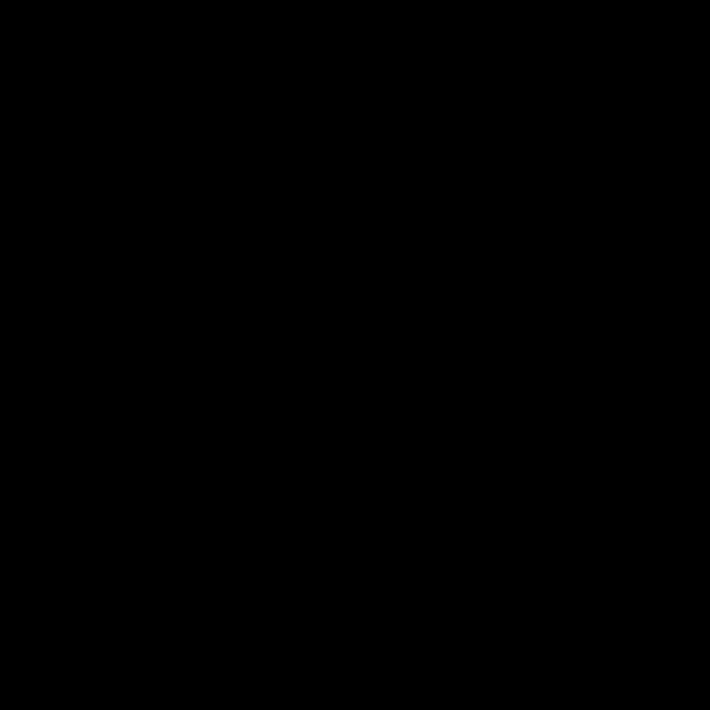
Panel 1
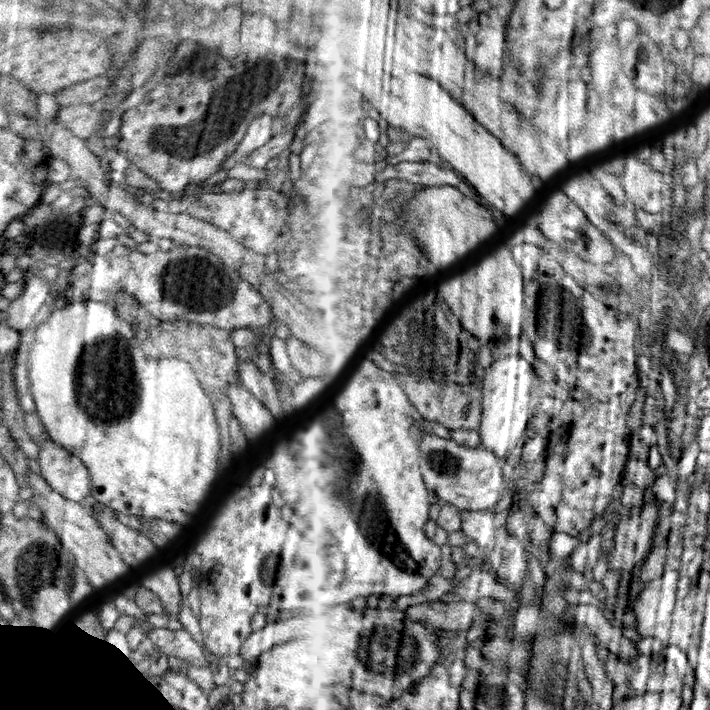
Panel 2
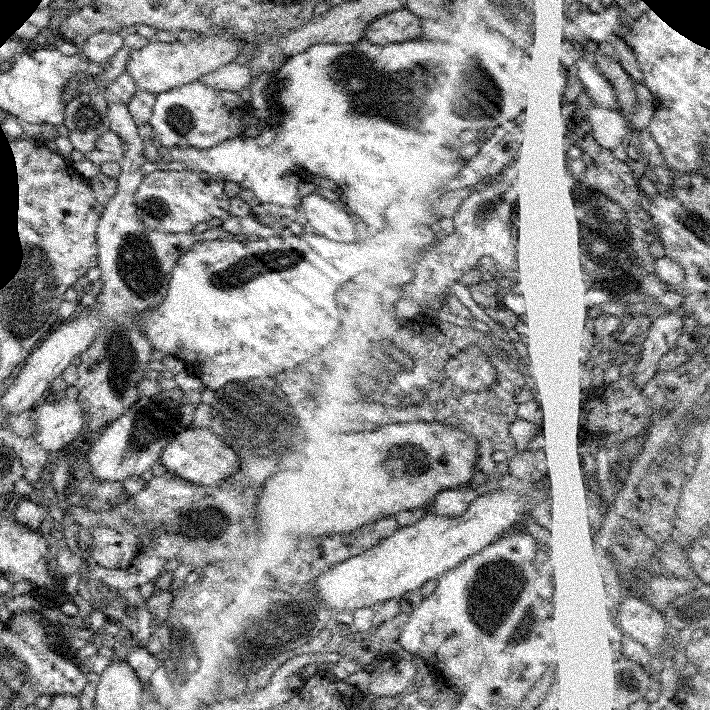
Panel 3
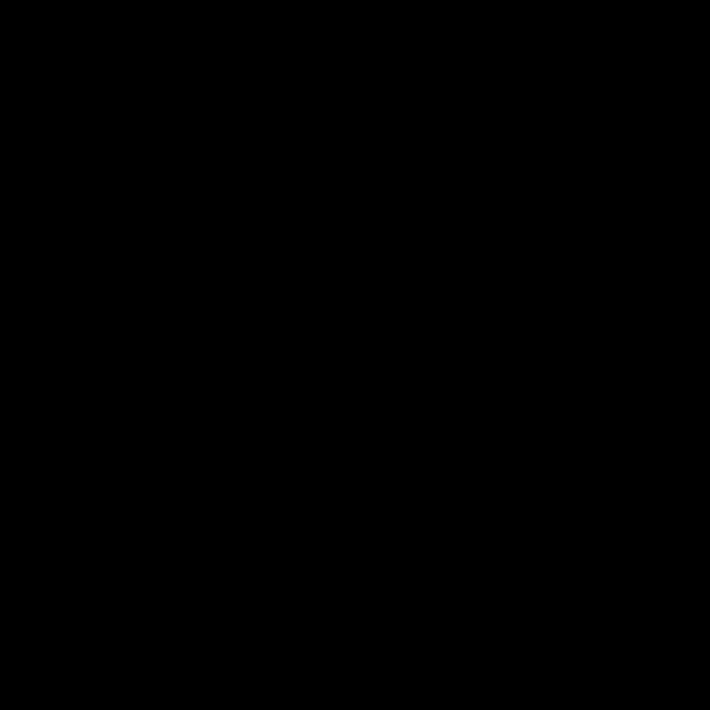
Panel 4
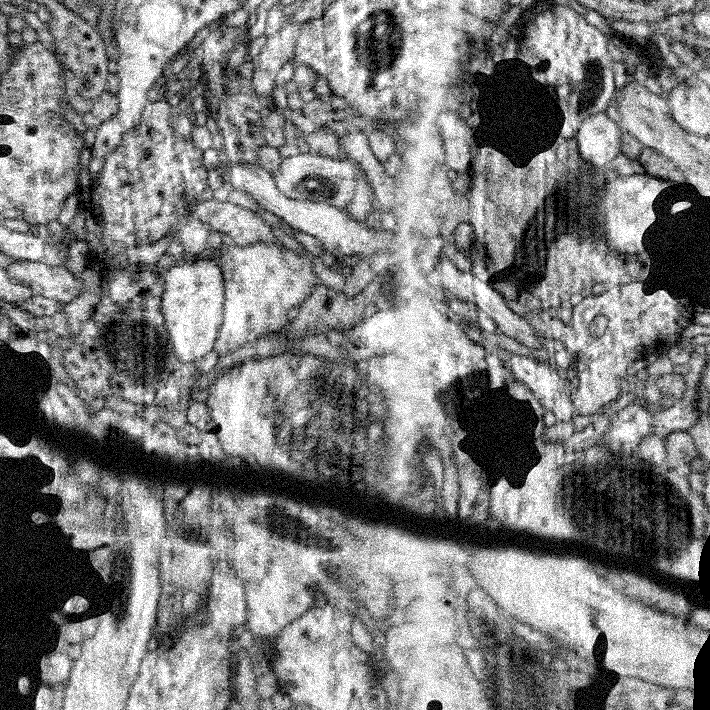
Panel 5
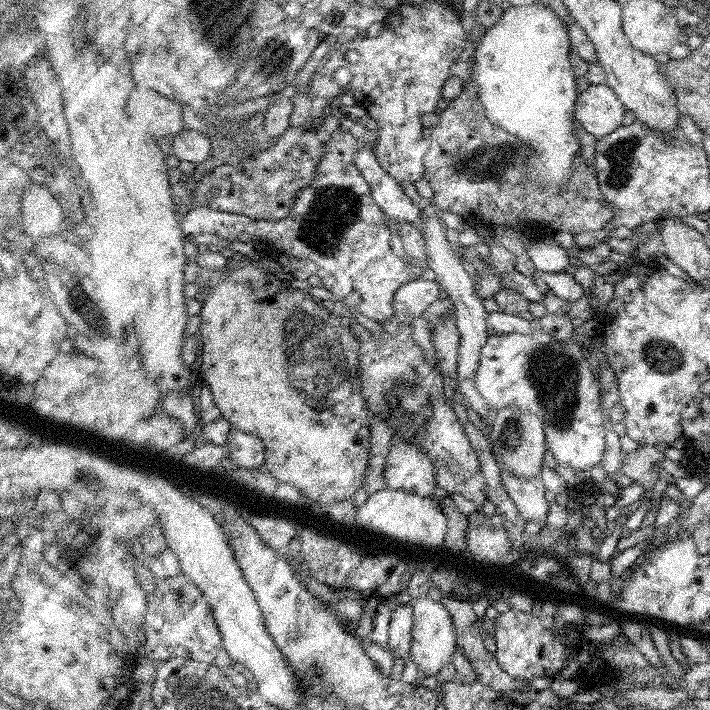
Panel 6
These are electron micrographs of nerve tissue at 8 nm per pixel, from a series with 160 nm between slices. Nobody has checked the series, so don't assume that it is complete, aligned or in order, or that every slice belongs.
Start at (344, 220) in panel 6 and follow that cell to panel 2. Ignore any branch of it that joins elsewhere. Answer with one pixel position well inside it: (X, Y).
(303, 229)

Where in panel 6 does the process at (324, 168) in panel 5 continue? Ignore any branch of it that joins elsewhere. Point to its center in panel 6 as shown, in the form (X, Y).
(519, 440)

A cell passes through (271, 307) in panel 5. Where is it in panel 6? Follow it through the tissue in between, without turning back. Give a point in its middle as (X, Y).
(406, 469)

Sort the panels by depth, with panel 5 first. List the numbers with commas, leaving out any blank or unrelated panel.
5, 6, 2, 3

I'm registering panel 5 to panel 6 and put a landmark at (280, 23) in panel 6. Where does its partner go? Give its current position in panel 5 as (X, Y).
(636, 458)

